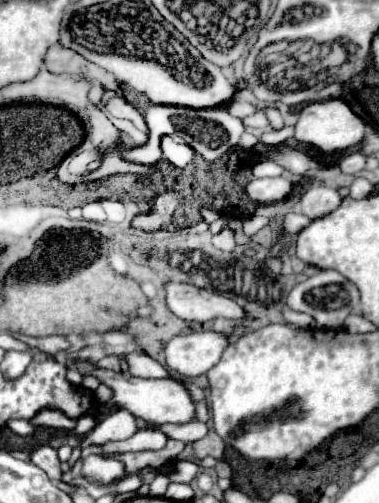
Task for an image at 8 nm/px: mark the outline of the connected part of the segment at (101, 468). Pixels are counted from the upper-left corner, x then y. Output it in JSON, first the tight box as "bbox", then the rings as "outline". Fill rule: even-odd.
{"bbox":[82,454,128,486],"outline":[[[90,454],[82,460],[82,476],[96,486],[112,486],[114,482],[124,480],[128,474],[122,460],[116,460],[114,456]]]}

